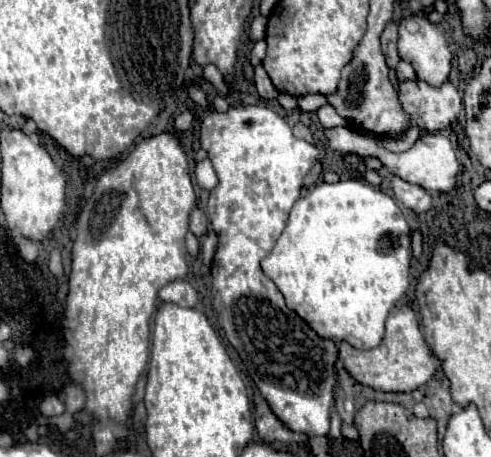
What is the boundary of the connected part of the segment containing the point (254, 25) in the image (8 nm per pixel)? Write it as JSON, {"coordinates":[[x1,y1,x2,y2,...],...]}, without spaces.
{"coordinates":[[257,15,251,19,250,37,252,37,252,41,264,39,264,35,266,35,266,21,268,21,268,18,264,15]]}

